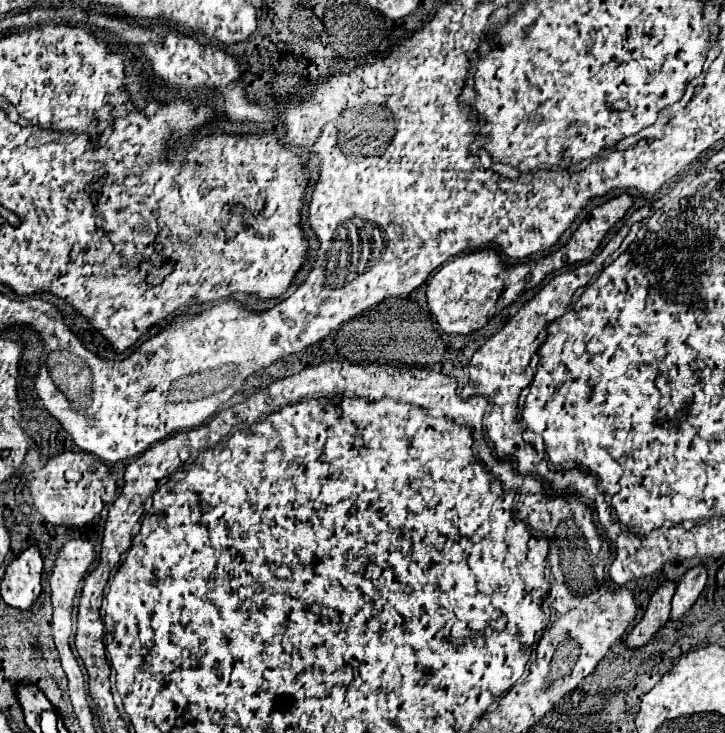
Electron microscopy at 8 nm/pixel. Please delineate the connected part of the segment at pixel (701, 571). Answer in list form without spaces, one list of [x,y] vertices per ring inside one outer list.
[[[696,566],[682,576],[682,580],[676,586],[676,594],[672,598],[670,620],[678,620],[694,606],[700,592],[704,590],[704,584],[706,584],[706,568],[704,566]]]

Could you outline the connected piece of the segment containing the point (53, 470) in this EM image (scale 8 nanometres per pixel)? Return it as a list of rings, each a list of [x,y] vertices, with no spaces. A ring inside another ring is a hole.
[[[64,452],[50,458],[42,468],[34,472],[30,488],[34,506],[46,518],[46,522],[68,528],[84,526],[94,520],[102,508],[112,506],[118,490],[106,464],[88,452]]]

